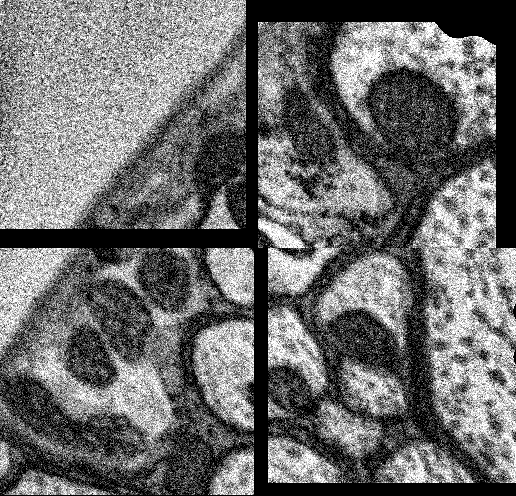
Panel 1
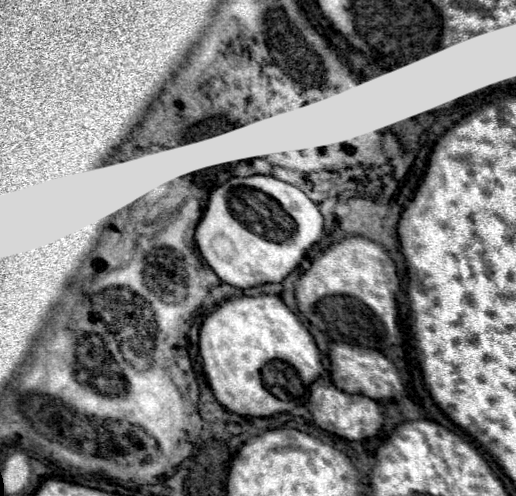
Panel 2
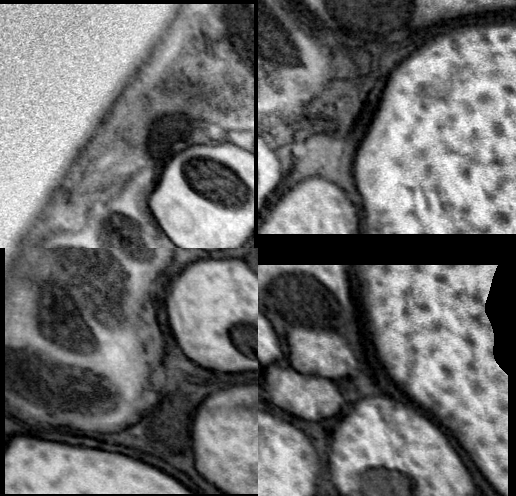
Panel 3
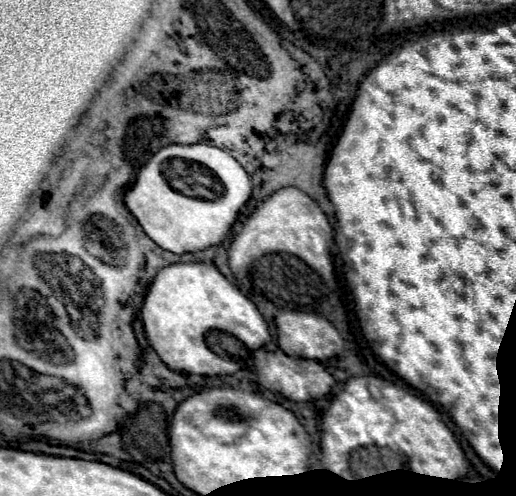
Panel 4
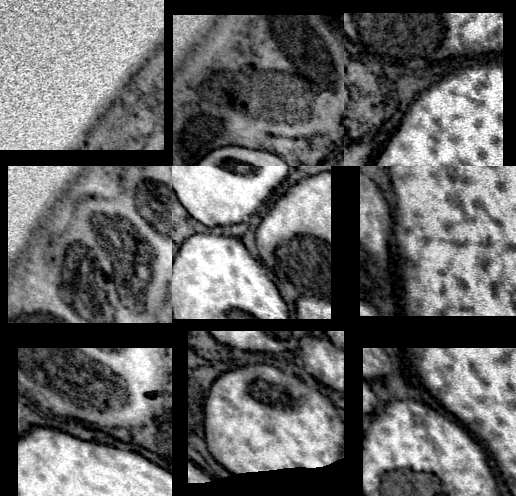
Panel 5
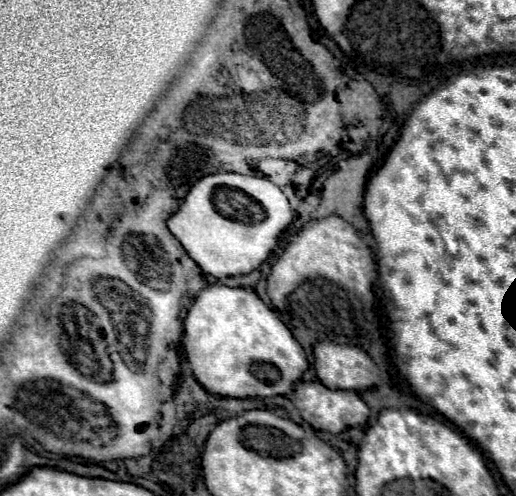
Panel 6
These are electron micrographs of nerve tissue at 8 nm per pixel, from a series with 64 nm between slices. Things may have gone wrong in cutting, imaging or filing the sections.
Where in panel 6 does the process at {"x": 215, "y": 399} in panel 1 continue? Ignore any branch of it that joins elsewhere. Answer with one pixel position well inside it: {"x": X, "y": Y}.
{"x": 227, "y": 328}

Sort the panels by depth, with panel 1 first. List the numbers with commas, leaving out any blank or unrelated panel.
1, 2, 3, 4, 5, 6

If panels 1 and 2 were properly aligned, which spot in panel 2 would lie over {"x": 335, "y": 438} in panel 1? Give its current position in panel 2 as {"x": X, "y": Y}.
{"x": 333, "y": 422}

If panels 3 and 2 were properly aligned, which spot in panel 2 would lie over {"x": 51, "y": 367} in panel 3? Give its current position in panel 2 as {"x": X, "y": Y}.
{"x": 86, "y": 413}

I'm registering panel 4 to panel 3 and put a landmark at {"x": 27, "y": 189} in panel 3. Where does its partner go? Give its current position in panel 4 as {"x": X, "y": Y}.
{"x": 5, "y": 194}

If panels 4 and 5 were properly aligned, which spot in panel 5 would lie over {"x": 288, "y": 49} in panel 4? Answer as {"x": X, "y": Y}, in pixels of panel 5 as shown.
{"x": 344, "y": 61}

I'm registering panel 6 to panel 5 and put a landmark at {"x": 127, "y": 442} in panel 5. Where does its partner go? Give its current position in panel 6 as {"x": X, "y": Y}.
{"x": 126, "y": 473}

